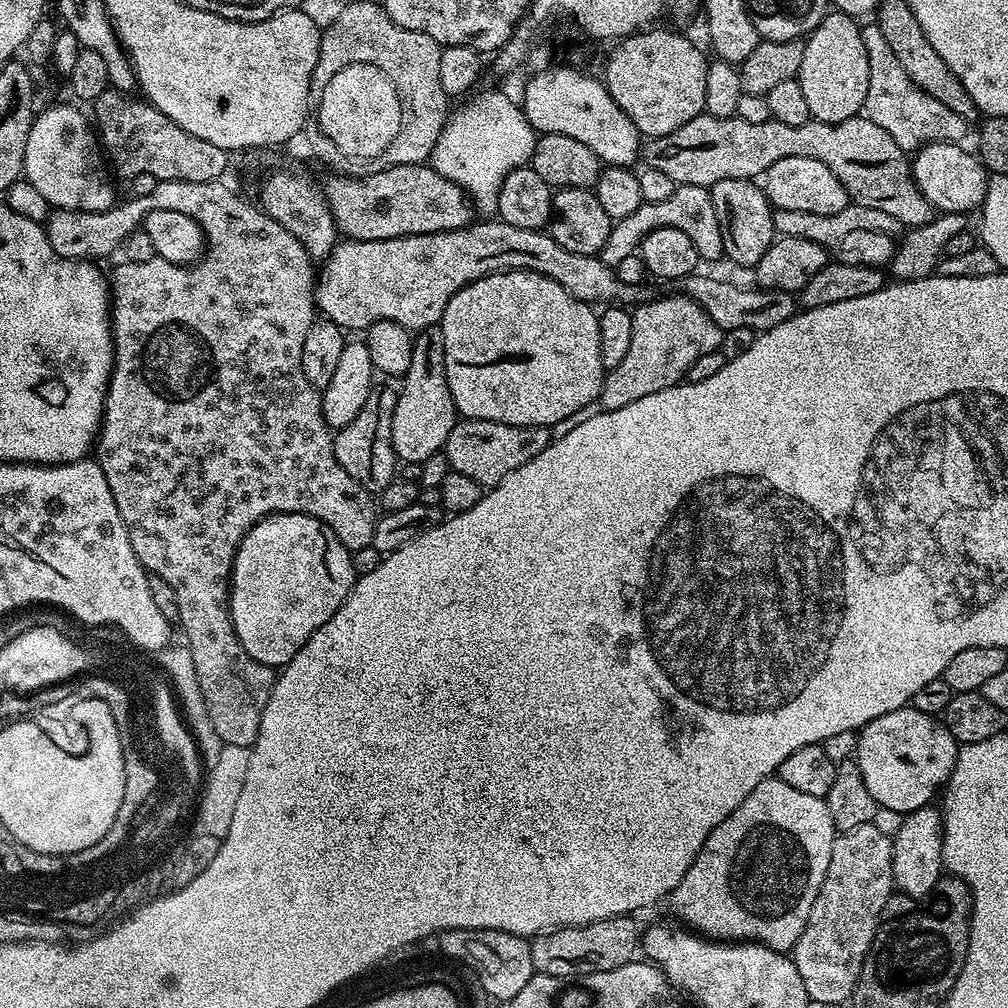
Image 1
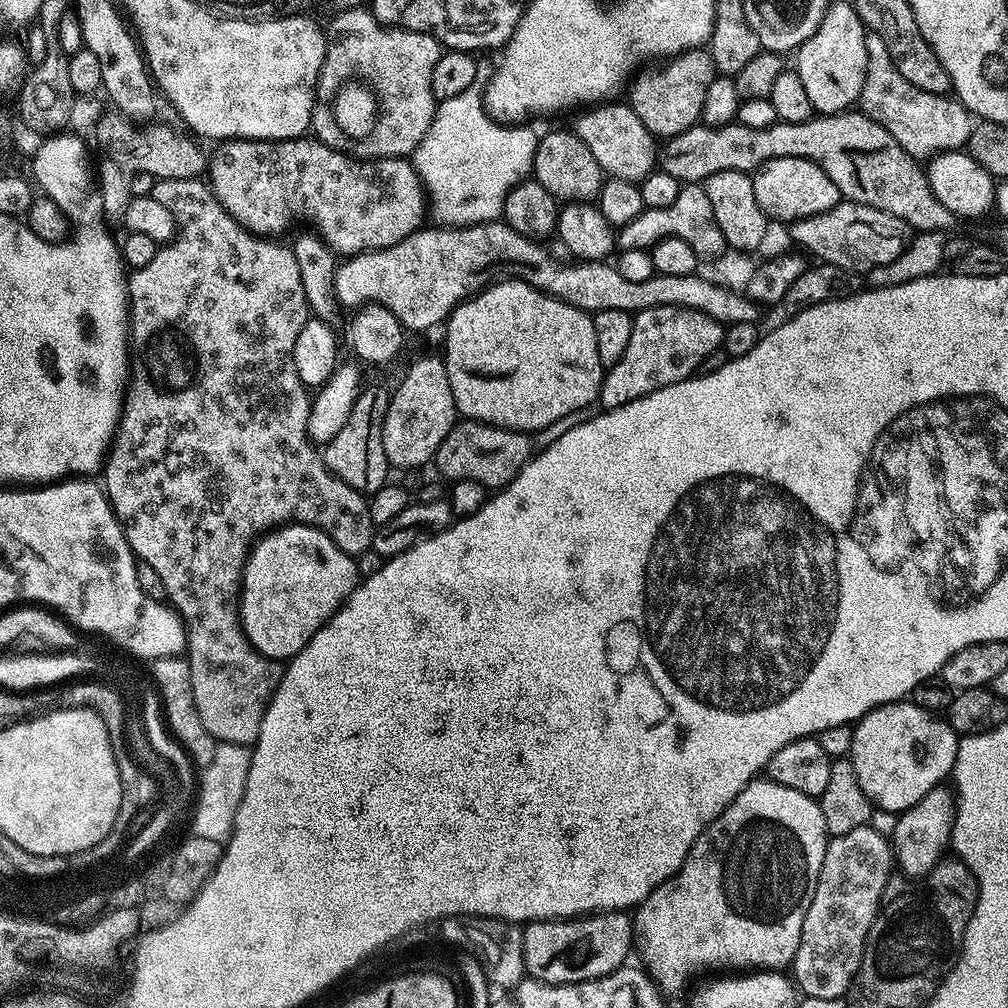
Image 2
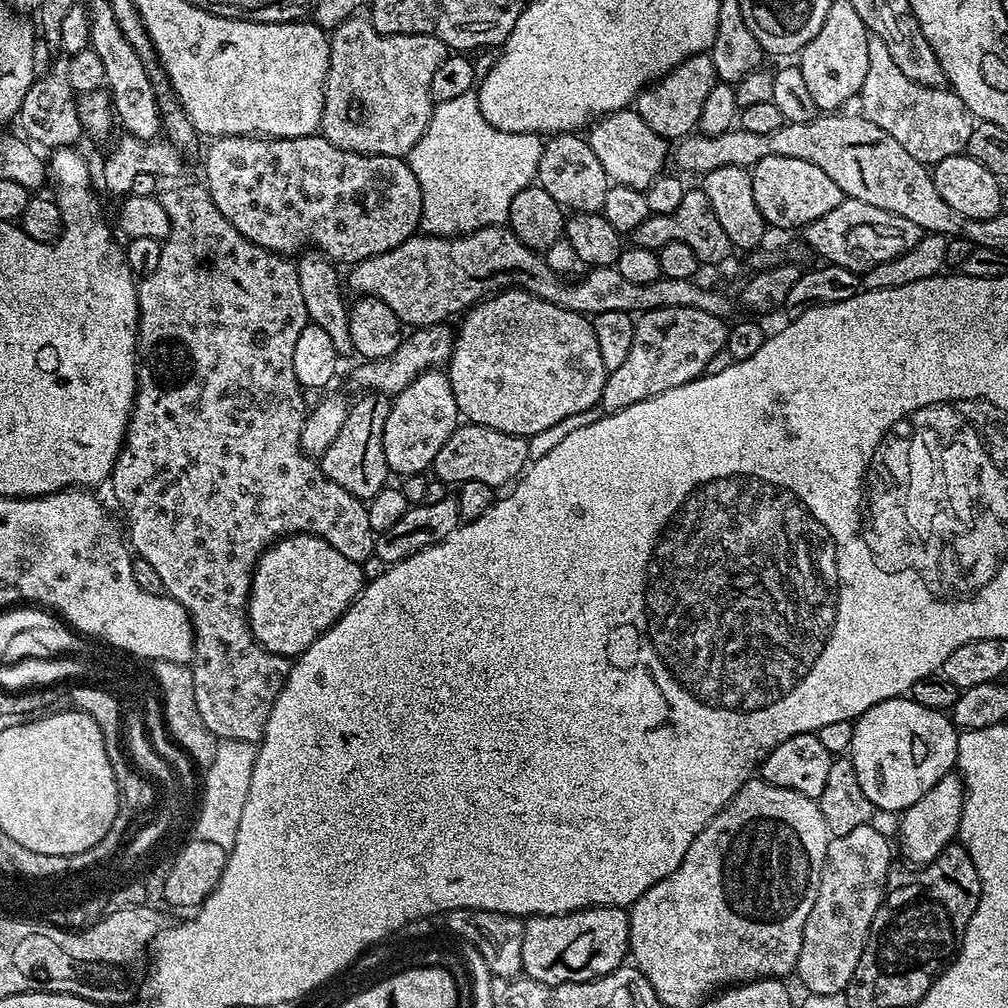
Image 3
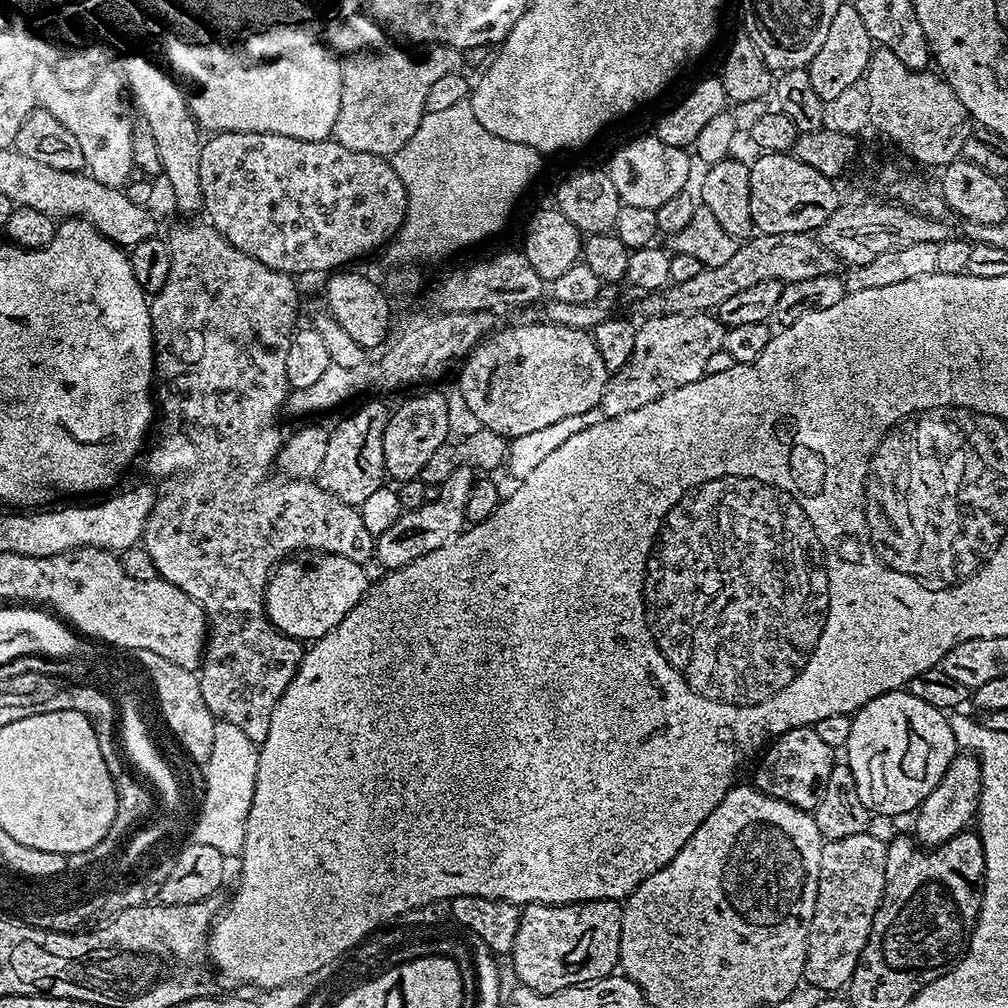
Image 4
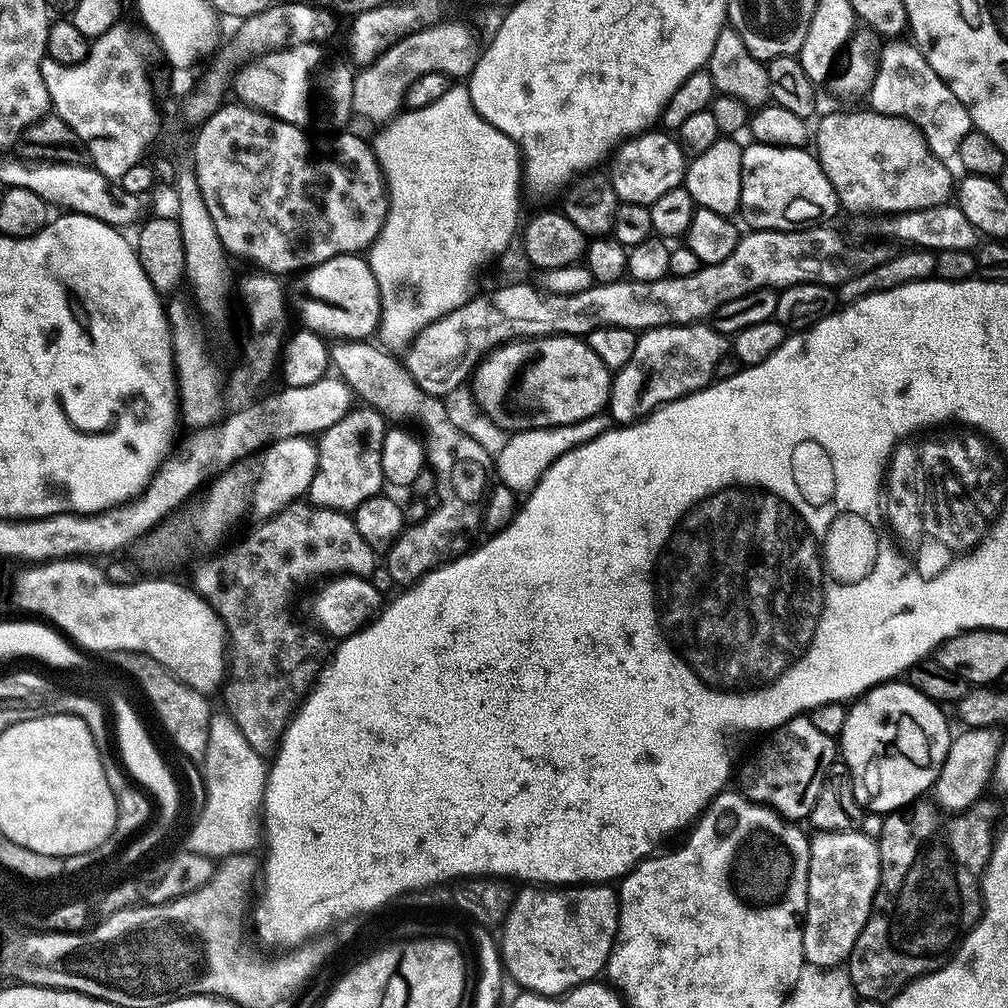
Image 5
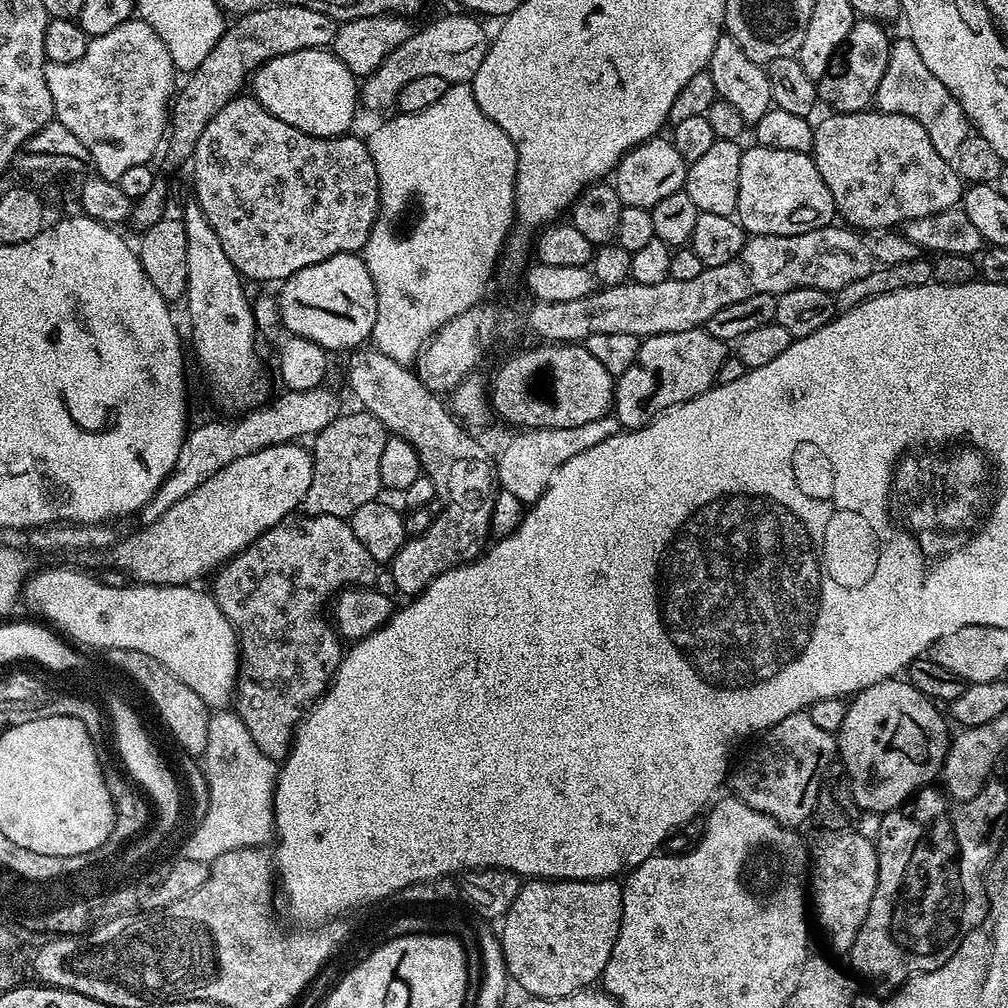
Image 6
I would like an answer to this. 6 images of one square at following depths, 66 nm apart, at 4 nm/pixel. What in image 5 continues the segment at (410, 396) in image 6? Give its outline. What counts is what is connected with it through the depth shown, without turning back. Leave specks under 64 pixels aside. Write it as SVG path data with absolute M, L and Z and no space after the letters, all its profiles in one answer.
M340 340L328 349L328 359L331 367L338 373L340 379L345 380L357 397L360 396L365 405L381 412L392 422L412 422L421 420L428 427L425 437L425 459L434 472L437 480L435 497L437 501L446 498L447 488L444 483L454 467L454 462L461 459L473 459L489 469L493 467L494 456L486 451L482 444L468 436L463 429L456 429L448 417L448 408L439 396L431 396L423 392L418 384L405 371L403 363L396 360L391 351L383 347L375 348L372 342L363 340Z

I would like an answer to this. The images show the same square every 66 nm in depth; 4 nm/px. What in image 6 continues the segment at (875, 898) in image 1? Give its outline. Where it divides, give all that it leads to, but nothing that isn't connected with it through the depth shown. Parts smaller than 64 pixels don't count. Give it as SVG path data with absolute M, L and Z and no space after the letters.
M853 830L820 834L816 845L810 848L810 920L814 925L814 936L821 940L832 952L847 953L854 938L870 910L870 898L878 882L878 858L876 845L871 839L859 836Z

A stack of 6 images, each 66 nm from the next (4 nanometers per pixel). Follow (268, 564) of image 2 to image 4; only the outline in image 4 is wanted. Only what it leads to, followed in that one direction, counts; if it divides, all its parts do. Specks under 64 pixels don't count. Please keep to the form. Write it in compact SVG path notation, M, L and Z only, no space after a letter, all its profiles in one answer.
M312 554L307 558L289 558L275 569L268 580L264 605L273 626L283 636L297 642L315 642L336 631L348 616L352 615L361 600L370 592L370 577L363 563L341 556Z

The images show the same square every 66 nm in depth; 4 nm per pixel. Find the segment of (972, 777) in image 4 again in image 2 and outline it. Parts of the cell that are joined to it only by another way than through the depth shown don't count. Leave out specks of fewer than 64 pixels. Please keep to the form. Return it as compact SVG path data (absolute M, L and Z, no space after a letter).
M941 786L930 790L914 806L895 817L896 825L890 831L894 864L908 876L926 878L940 863L952 839L952 823L956 817L956 801L951 791Z

